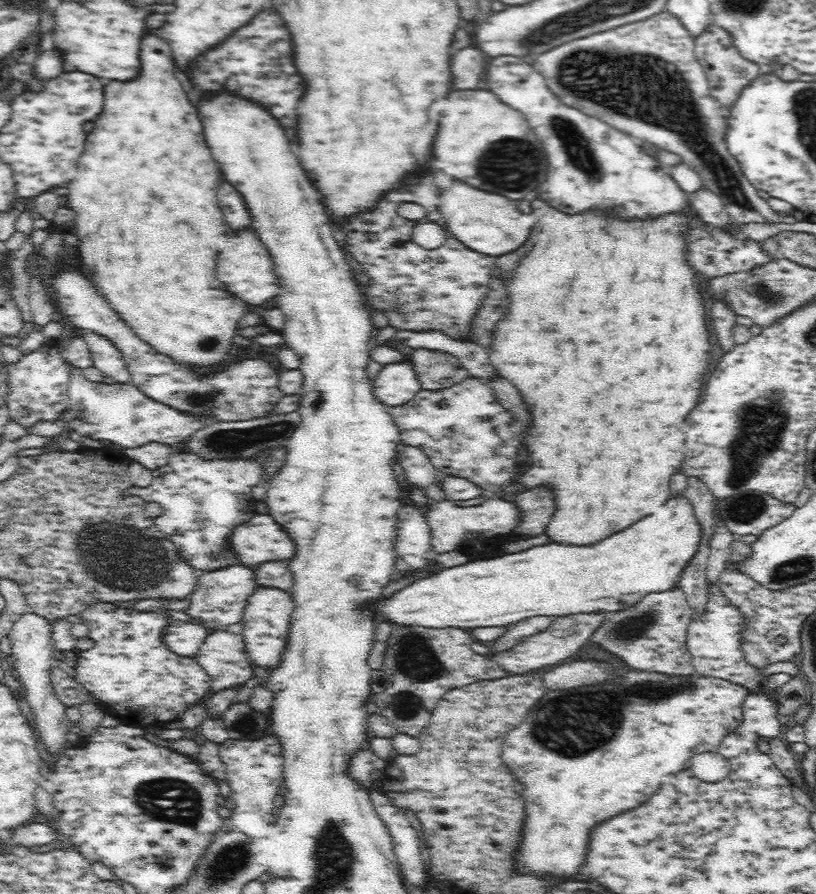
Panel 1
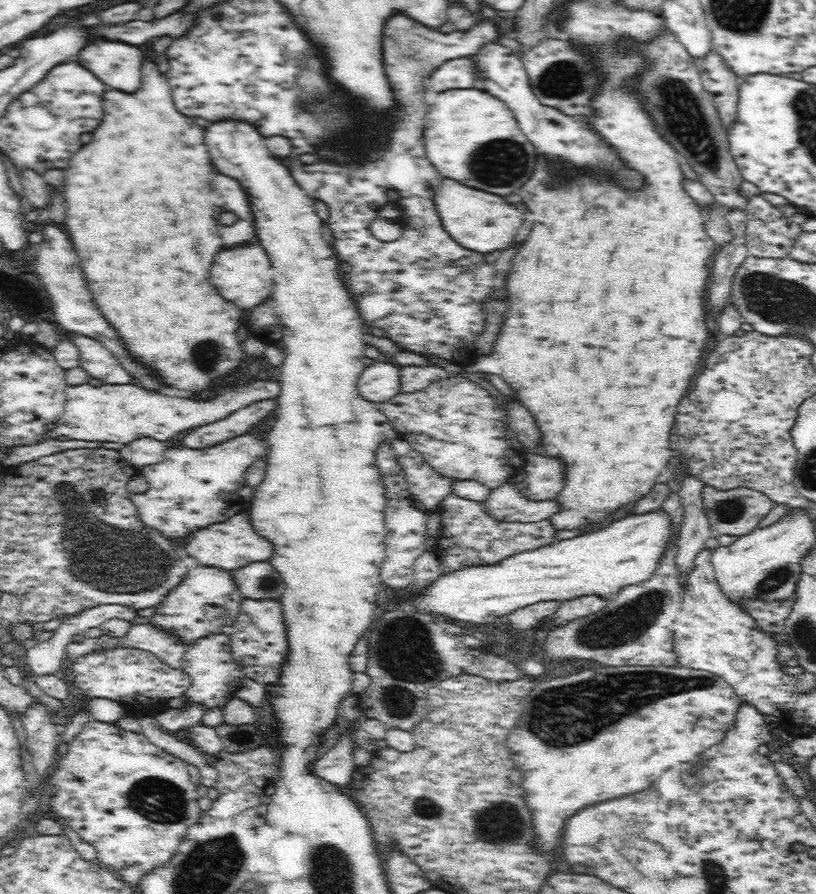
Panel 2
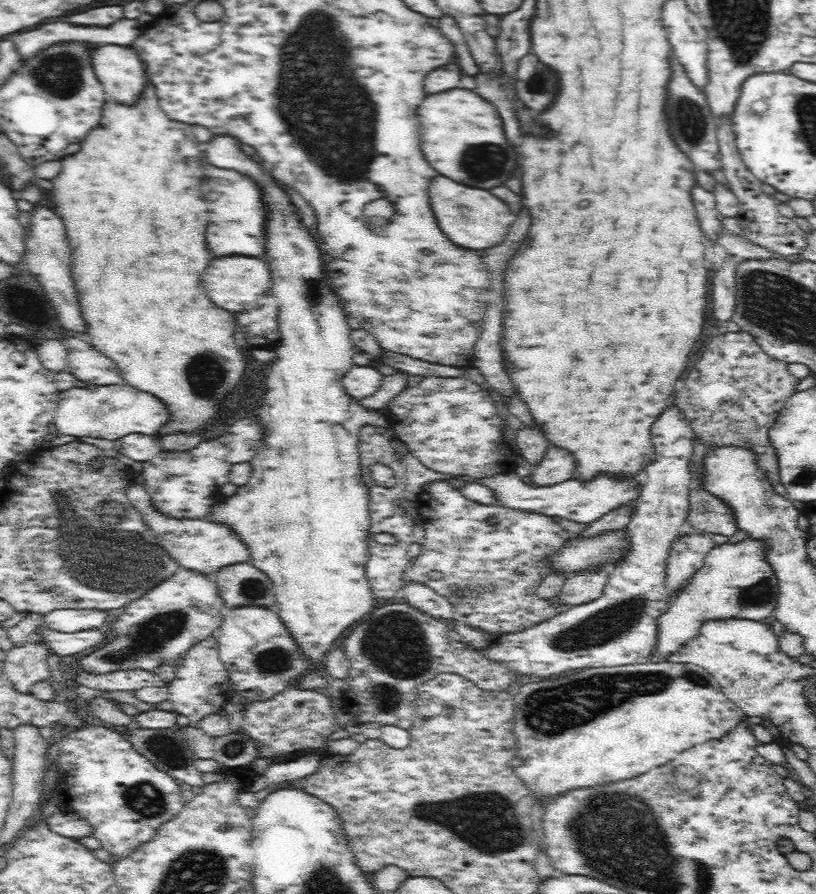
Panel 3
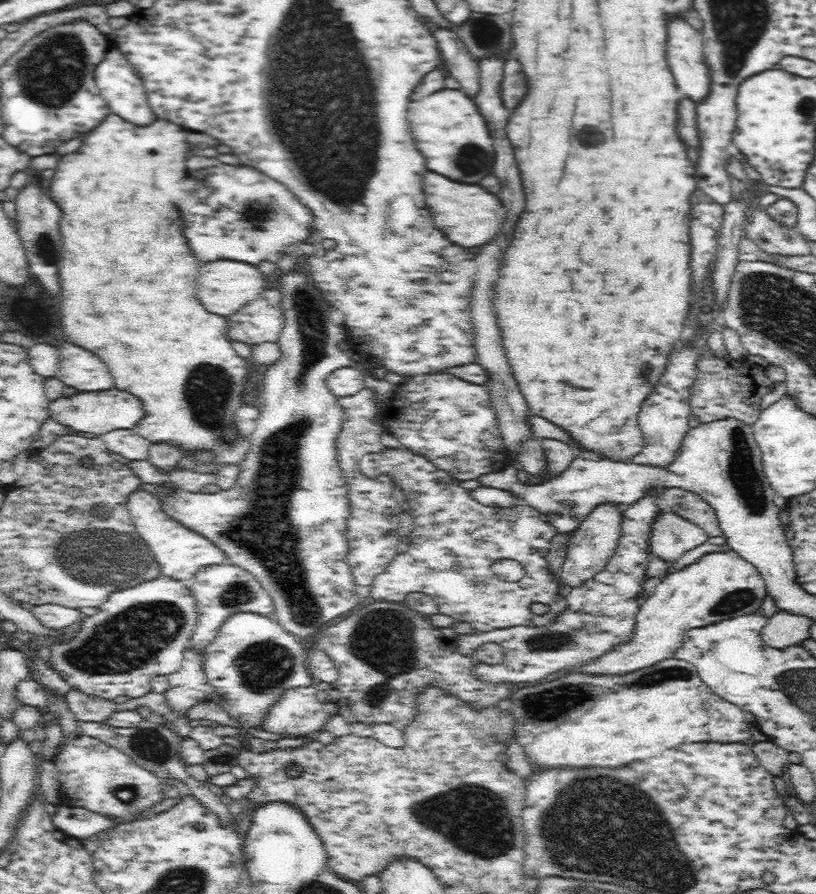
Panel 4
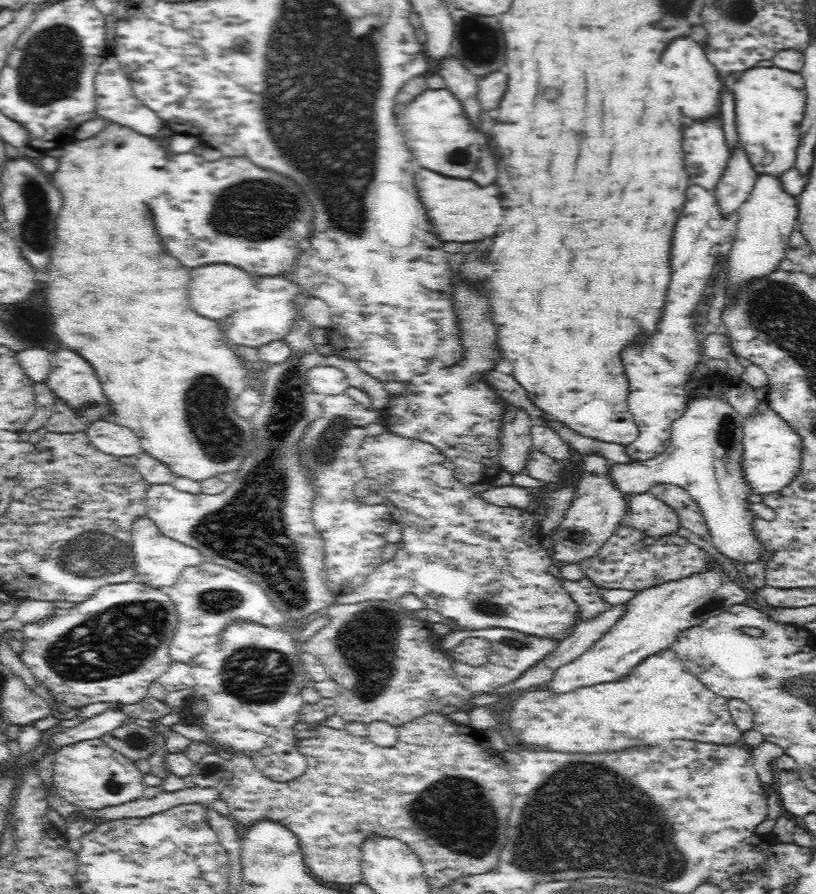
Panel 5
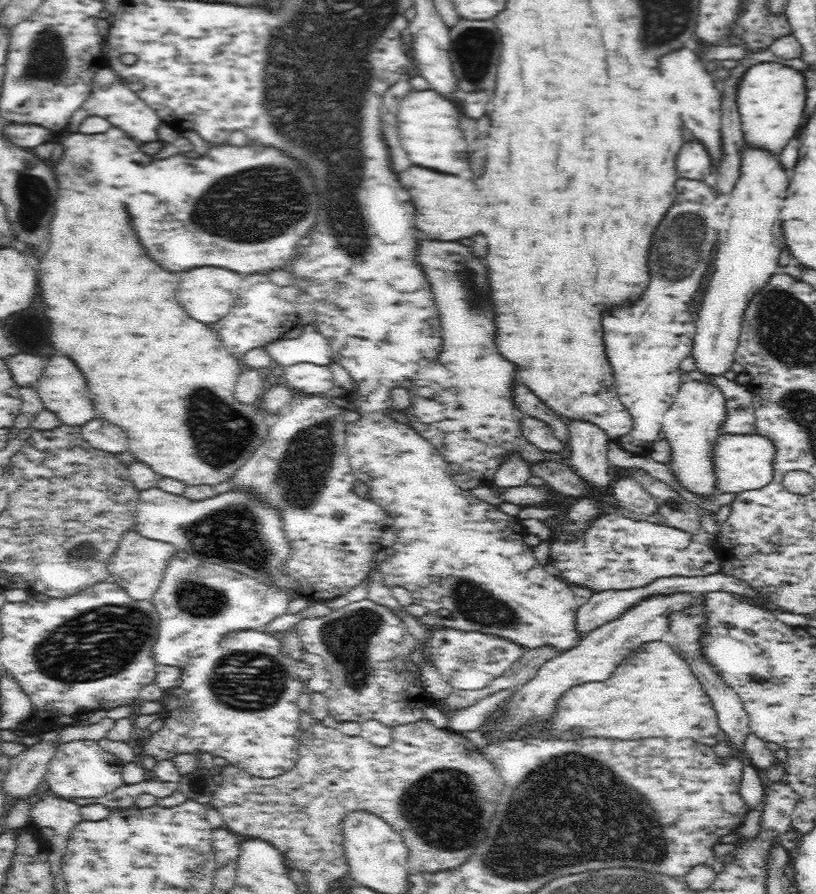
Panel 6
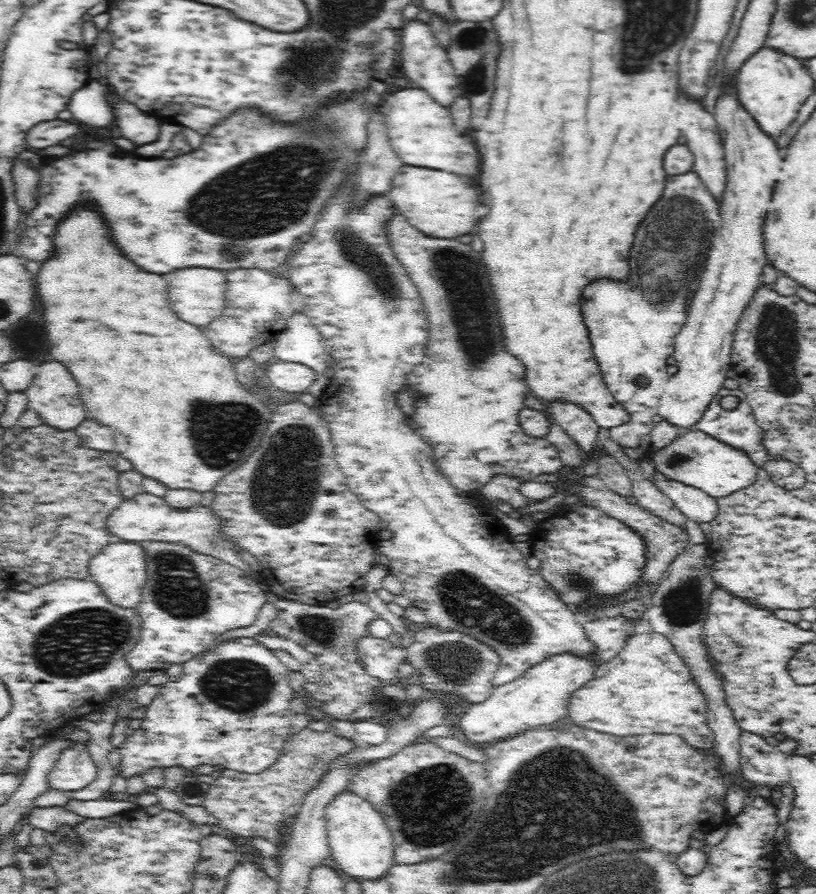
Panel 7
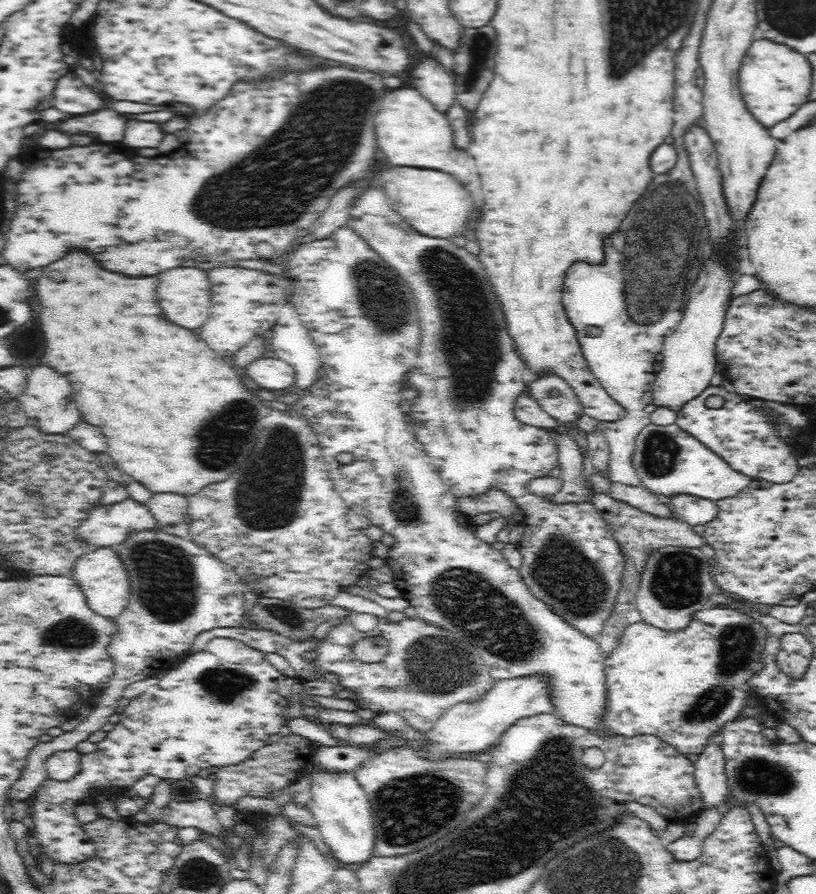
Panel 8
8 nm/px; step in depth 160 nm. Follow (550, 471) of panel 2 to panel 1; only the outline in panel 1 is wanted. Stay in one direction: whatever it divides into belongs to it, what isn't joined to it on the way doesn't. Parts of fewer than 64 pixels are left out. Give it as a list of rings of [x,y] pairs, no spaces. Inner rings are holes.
[[[536,486],[530,490],[524,490],[518,494],[516,502],[522,511],[522,520],[514,528],[516,536],[519,538],[531,538],[539,536],[545,532],[545,526],[554,514],[554,502],[556,498],[552,496],[554,490],[550,486]]]

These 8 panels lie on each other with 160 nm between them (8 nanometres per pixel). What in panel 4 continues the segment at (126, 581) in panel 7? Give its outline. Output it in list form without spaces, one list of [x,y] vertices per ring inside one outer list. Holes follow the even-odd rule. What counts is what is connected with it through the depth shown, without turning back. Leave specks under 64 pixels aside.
[[[138,490],[128,497],[128,512],[133,522],[136,537],[140,538],[156,561],[160,576],[187,583],[189,578],[202,567],[226,562],[225,557],[215,544],[198,536],[161,511],[159,503],[144,490]]]

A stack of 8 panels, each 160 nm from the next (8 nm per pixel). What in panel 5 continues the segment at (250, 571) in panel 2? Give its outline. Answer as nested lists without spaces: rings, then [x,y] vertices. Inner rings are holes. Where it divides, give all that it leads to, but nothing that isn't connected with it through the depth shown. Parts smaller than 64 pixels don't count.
[[[204,561],[184,567],[166,593],[176,612],[176,624],[167,650],[174,662],[189,663],[206,650],[217,647],[223,630],[232,623],[259,624],[270,628],[282,626],[288,620],[259,584],[244,573],[222,564]]]

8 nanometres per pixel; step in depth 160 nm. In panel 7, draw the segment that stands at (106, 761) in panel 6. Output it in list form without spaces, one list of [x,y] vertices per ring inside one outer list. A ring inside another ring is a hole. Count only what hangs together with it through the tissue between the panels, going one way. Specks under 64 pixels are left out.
[[[74,744],[66,750],[48,773],[48,783],[52,788],[78,790],[89,785],[96,776],[97,767],[90,759],[86,744]]]

